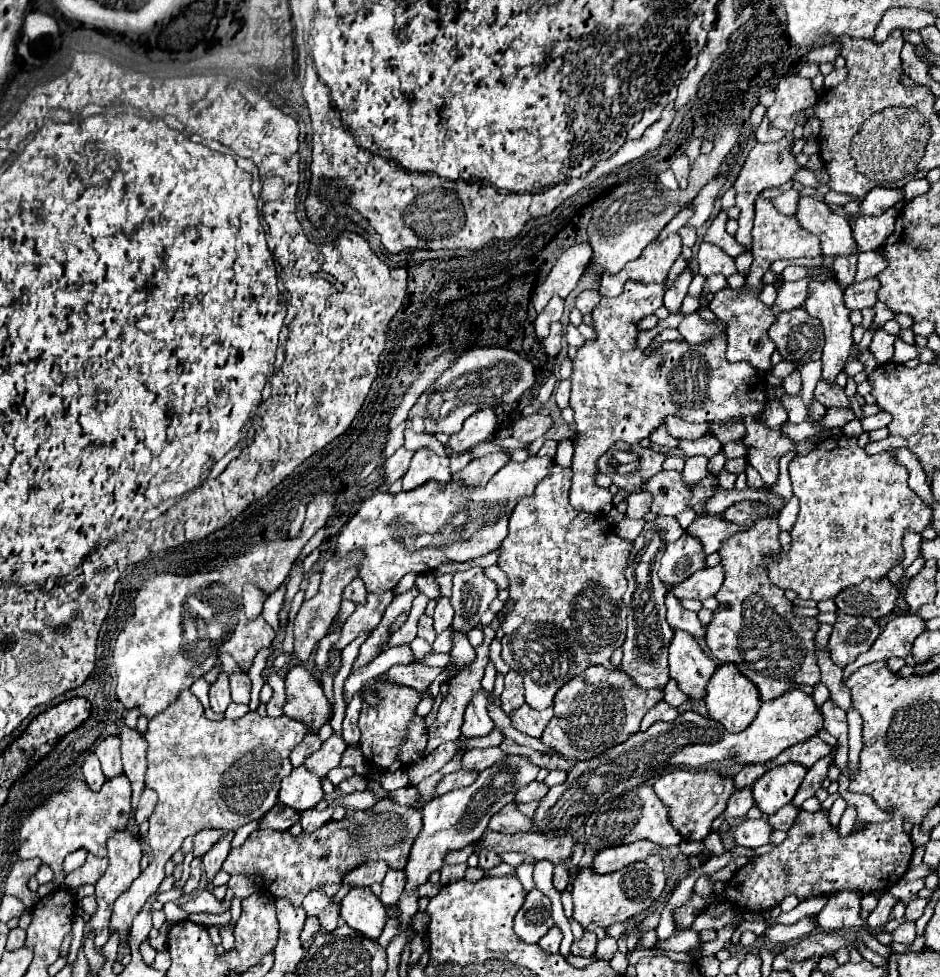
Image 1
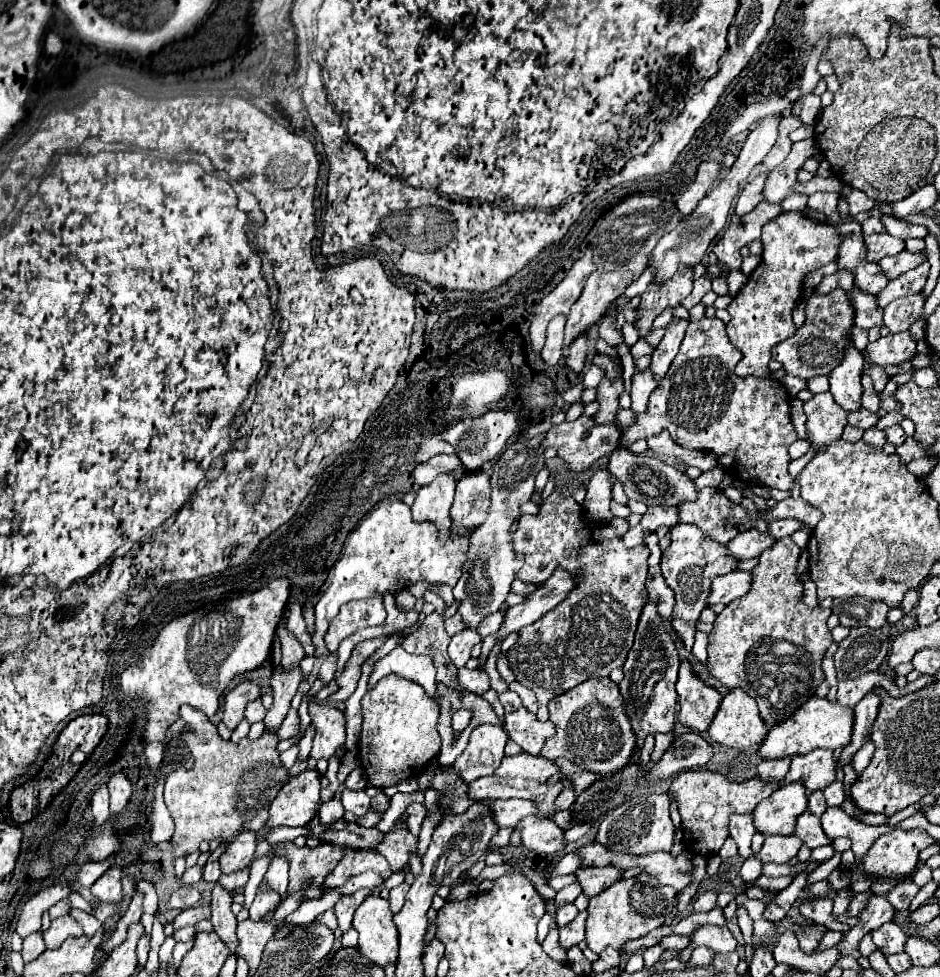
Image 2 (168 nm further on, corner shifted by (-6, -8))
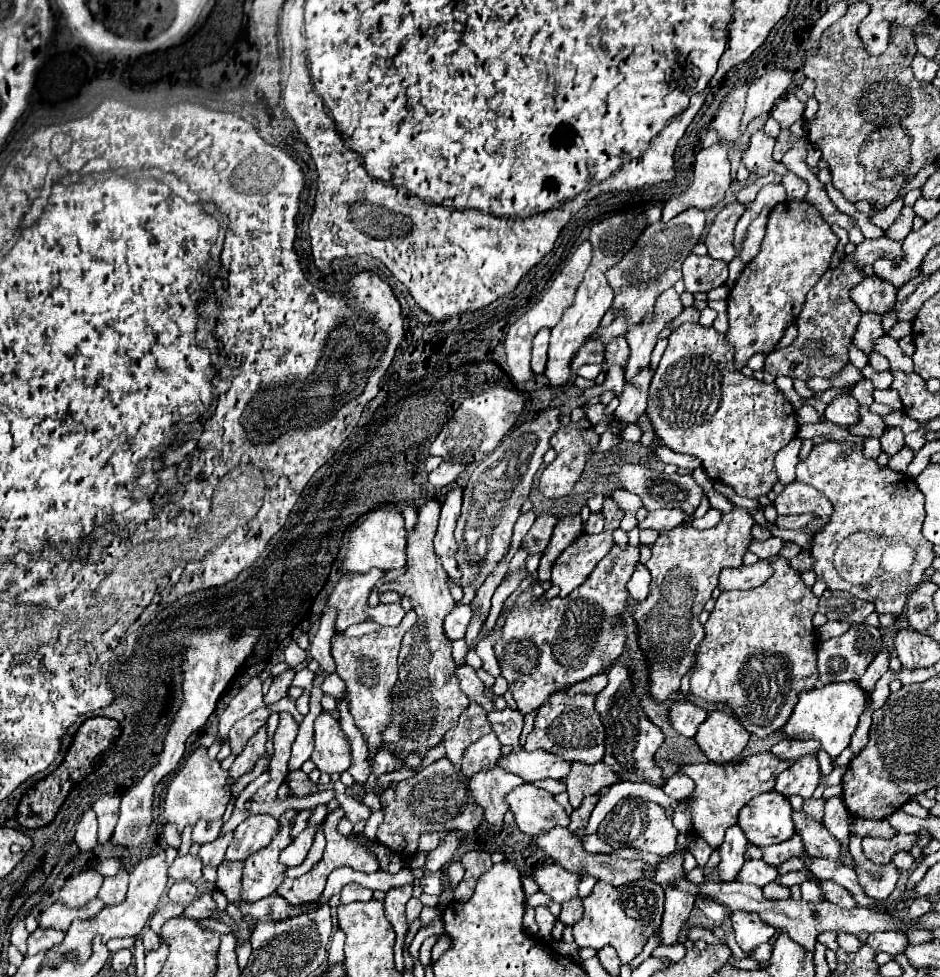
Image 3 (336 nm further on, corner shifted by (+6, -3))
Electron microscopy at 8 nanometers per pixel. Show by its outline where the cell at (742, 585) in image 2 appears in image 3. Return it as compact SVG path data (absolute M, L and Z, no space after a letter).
M757 561L755 565L741 565L737 569L721 571L719 589L753 589L763 585L773 575L773 567L769 561Z

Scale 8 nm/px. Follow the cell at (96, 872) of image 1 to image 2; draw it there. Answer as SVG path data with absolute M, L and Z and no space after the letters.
M113 864L101 878L97 878L97 882L91 886L91 892L103 902L121 900L119 880L121 880L121 868L117 864Z

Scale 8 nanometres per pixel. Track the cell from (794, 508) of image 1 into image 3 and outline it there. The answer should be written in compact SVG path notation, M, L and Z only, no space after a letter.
M709 327L707 341L701 343L699 335L693 339L697 339L697 343L691 347L667 347L657 373L651 379L647 417L657 429L661 445L675 453L697 457L713 481L723 481L741 497L763 497L777 483L777 471L773 465L777 451L797 437L797 413L773 383L755 381L735 369L735 349L713 327Z

